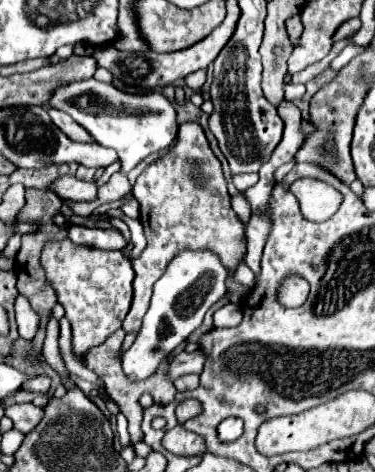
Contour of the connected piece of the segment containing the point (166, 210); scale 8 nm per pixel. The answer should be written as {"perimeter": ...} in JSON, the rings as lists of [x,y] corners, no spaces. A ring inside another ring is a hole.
{"perimeter":[[[198,122],[180,124],[174,148],[170,148],[168,154],[164,154],[158,162],[148,166],[138,176],[132,194],[140,202],[140,222],[144,226],[144,236],[148,244],[142,256],[132,262],[136,272],[134,298],[122,326],[124,332],[130,334],[140,330],[142,316],[146,314],[150,304],[154,282],[166,272],[170,260],[184,250],[210,250],[218,254],[222,266],[228,270],[226,296],[230,304],[242,306],[250,288],[238,284],[234,280],[234,272],[244,260],[246,226],[240,222],[238,214],[230,206],[230,194],[226,190],[220,160],[210,150],[204,130]]]}

